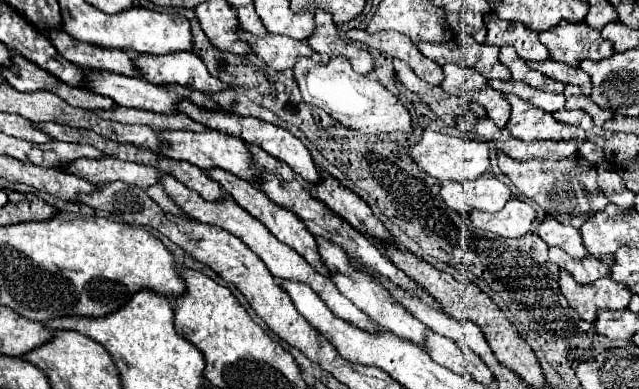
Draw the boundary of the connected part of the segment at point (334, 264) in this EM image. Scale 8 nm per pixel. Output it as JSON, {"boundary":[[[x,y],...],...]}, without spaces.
{"boundary":[[[321,237],[317,239],[317,245],[319,245],[319,253],[321,253],[323,263],[331,269],[331,279],[333,279],[333,283],[337,285],[337,289],[339,289],[349,301],[353,301],[363,313],[367,313],[367,315],[369,315],[373,321],[377,321],[383,329],[395,333],[395,335],[401,337],[401,339],[409,339],[409,341],[413,341],[415,345],[419,345],[421,349],[425,349],[425,333],[427,333],[427,327],[425,327],[419,319],[415,319],[409,311],[405,311],[405,309],[389,295],[389,291],[387,291],[381,283],[377,283],[377,281],[373,281],[373,277],[357,271],[357,269],[351,265],[351,261],[347,259],[345,251],[343,251],[339,245],[333,245],[331,241],[321,239]]]}

